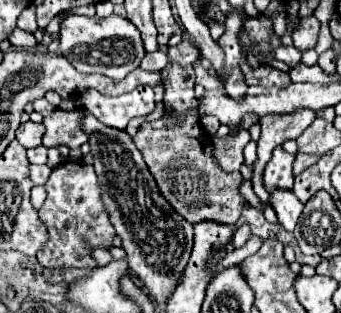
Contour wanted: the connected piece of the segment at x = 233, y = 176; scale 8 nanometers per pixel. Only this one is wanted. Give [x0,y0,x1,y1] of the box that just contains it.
[133,64,245,224]

